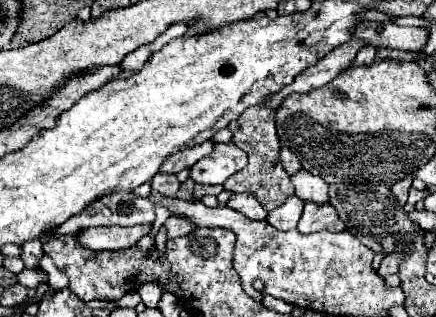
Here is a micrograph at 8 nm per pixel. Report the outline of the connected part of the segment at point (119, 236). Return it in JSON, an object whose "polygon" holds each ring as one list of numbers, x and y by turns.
{"polygon":[[136,225,136,227,92,227,80,229,76,239,92,251,114,251,114,249,128,249,140,237,150,233,150,225]]}

